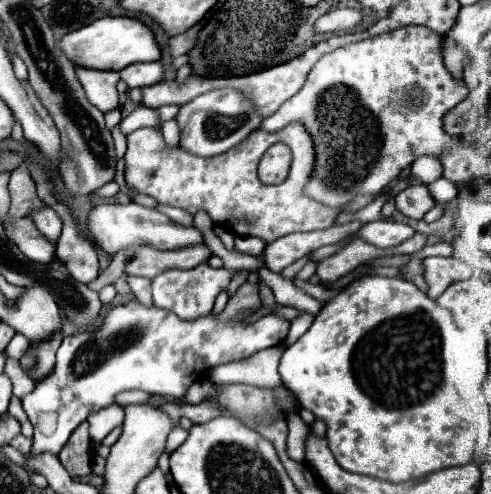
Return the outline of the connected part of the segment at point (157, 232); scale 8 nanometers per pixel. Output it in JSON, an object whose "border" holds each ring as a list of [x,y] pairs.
{"border":[[[135,202],[93,206],[87,216],[87,232],[93,240],[93,244],[99,246],[107,254],[115,254],[121,248],[141,246],[141,244],[151,244],[153,248],[159,248],[159,250],[175,250],[175,248],[203,242],[203,236],[197,228],[185,228],[181,224],[175,224],[159,210],[149,210]]]}

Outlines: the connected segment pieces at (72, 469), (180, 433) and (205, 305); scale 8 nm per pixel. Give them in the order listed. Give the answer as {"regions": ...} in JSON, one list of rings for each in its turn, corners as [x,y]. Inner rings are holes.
{"regions":[[[[81,422],[71,434],[69,442],[59,452],[59,460],[73,478],[85,478],[91,474],[91,436],[87,422]]],[[[177,424],[177,428],[173,428],[173,432],[171,432],[169,438],[167,438],[167,446],[165,446],[167,450],[165,450],[165,452],[173,452],[175,448],[179,448],[179,446],[187,440],[187,434],[189,434],[189,432],[187,432],[183,426]]],[[[199,264],[197,268],[191,268],[191,270],[177,270],[177,268],[165,270],[163,274],[153,278],[153,304],[157,308],[177,314],[183,320],[197,320],[197,318],[209,316],[213,310],[215,298],[229,288],[229,280],[233,280],[235,274],[237,274],[235,270],[229,270],[229,268],[215,270],[209,264]]]]}

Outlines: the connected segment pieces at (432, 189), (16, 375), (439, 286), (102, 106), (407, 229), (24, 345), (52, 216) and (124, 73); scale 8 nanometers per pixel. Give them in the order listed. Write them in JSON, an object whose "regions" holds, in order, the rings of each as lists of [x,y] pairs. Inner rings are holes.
{"regions":[[[[439,178],[435,184],[429,184],[429,194],[433,196],[433,200],[437,204],[447,204],[457,196],[457,188],[453,182],[449,182],[447,178]]],[[[7,358],[5,374],[11,376],[11,380],[13,380],[13,394],[15,394],[17,398],[23,398],[23,396],[27,396],[29,392],[33,392],[35,382],[33,382],[29,376],[25,376],[25,372],[19,368],[19,364],[13,362],[11,358]]],[[[433,256],[433,258],[425,258],[425,280],[429,284],[429,298],[437,298],[441,296],[453,282],[465,280],[467,274],[463,272],[463,266],[457,258],[441,258],[441,256]]],[[[75,68],[75,72],[87,94],[87,100],[95,108],[107,114],[121,106],[119,92],[117,92],[117,82],[119,82],[117,72],[101,72],[101,70],[87,70],[87,68]]],[[[377,220],[363,224],[361,230],[357,232],[359,238],[365,242],[377,246],[377,248],[395,248],[407,238],[411,238],[415,230],[409,224],[403,222],[393,222],[393,220]]],[[[16,333],[6,348],[9,357],[19,362],[29,347],[29,341],[23,335]]],[[[43,208],[39,212],[33,212],[31,214],[33,222],[37,224],[37,228],[41,230],[41,234],[45,234],[49,240],[57,240],[61,236],[61,228],[63,228],[63,222],[59,220],[59,214],[53,210],[53,208]]],[[[145,62],[145,64],[131,64],[123,68],[119,74],[129,88],[145,88],[161,80],[161,68],[163,66],[159,62]]]]}

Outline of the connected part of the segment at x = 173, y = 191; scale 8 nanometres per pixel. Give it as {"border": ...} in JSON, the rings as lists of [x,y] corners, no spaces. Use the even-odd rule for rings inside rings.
{"border":[[[289,124],[281,132],[251,132],[241,148],[235,146],[229,152],[213,158],[199,158],[189,156],[189,152],[181,152],[181,148],[167,148],[163,136],[155,128],[139,128],[127,136],[127,152],[125,152],[125,182],[135,188],[137,192],[153,196],[159,204],[177,206],[191,214],[197,210],[207,210],[215,224],[227,226],[233,234],[239,236],[257,236],[263,238],[267,244],[293,232],[311,232],[323,230],[333,226],[335,216],[341,210],[355,212],[367,206],[375,196],[355,200],[349,208],[325,208],[323,204],[305,198],[303,186],[313,170],[313,144],[311,136],[301,128],[301,124]],[[283,142],[293,152],[293,162],[289,176],[283,184],[264,185],[258,177],[257,169],[261,156],[265,150],[275,144]]]}

